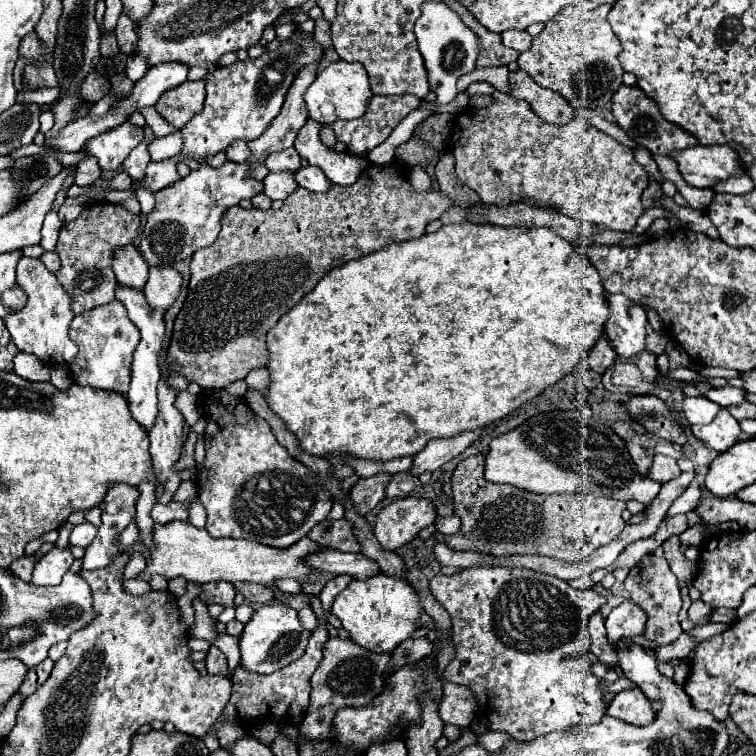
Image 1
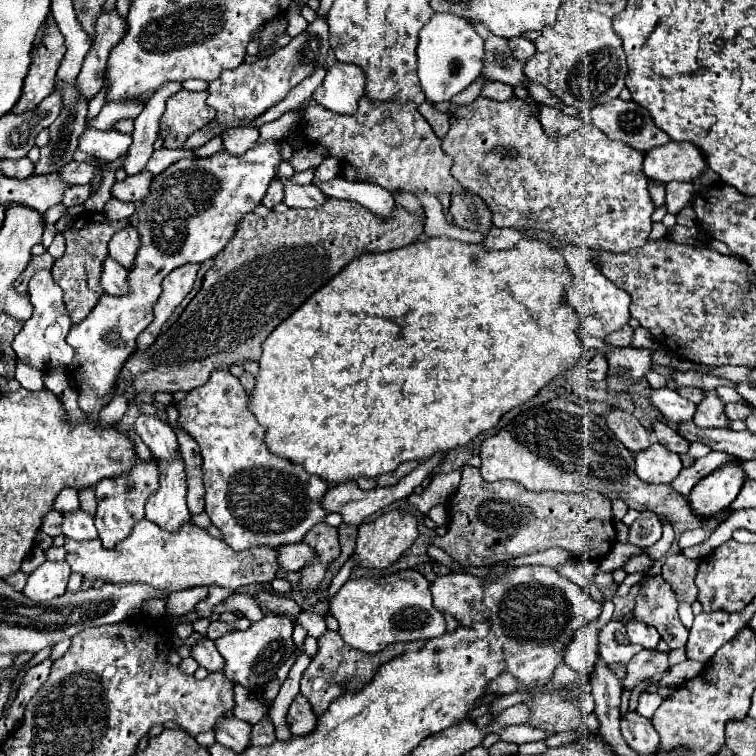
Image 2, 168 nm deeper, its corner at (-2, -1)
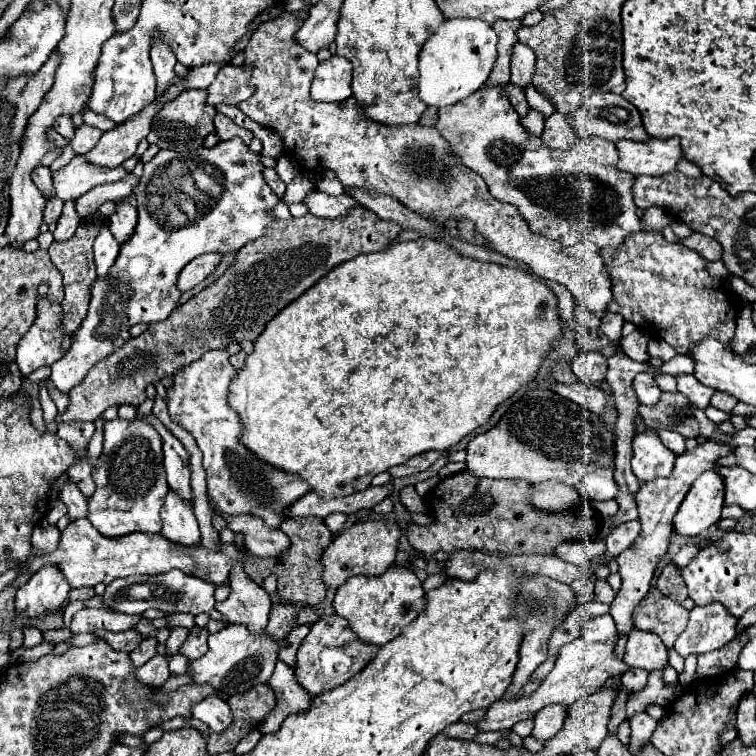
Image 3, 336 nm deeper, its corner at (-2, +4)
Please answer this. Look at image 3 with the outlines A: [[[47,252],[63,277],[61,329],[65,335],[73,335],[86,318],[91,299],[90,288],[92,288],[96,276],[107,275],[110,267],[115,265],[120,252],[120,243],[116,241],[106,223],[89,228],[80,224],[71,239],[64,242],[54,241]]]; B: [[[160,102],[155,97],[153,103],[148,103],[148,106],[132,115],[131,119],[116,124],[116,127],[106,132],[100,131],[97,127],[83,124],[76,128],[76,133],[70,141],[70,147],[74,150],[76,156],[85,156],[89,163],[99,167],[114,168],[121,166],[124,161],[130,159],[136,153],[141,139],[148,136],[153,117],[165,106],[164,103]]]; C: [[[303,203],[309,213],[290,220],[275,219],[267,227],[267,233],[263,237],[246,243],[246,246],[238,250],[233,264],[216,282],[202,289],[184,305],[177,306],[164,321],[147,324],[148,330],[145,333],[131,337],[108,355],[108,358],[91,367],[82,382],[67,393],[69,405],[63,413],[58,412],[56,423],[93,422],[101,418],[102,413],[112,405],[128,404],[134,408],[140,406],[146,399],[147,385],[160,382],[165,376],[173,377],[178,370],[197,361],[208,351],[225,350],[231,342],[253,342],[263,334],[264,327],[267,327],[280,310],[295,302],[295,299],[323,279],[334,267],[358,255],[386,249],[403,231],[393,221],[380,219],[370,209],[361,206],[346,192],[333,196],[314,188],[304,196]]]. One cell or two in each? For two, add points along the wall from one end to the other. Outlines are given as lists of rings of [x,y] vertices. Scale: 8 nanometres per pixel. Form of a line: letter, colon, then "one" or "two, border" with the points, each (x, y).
A: two, border (99, 225), (92, 244), (92, 262), (97, 275)
B: two, border (103, 132), (95, 145), (84, 155)
C: two, border (359, 205), (339, 218), (321, 218), (309, 213)

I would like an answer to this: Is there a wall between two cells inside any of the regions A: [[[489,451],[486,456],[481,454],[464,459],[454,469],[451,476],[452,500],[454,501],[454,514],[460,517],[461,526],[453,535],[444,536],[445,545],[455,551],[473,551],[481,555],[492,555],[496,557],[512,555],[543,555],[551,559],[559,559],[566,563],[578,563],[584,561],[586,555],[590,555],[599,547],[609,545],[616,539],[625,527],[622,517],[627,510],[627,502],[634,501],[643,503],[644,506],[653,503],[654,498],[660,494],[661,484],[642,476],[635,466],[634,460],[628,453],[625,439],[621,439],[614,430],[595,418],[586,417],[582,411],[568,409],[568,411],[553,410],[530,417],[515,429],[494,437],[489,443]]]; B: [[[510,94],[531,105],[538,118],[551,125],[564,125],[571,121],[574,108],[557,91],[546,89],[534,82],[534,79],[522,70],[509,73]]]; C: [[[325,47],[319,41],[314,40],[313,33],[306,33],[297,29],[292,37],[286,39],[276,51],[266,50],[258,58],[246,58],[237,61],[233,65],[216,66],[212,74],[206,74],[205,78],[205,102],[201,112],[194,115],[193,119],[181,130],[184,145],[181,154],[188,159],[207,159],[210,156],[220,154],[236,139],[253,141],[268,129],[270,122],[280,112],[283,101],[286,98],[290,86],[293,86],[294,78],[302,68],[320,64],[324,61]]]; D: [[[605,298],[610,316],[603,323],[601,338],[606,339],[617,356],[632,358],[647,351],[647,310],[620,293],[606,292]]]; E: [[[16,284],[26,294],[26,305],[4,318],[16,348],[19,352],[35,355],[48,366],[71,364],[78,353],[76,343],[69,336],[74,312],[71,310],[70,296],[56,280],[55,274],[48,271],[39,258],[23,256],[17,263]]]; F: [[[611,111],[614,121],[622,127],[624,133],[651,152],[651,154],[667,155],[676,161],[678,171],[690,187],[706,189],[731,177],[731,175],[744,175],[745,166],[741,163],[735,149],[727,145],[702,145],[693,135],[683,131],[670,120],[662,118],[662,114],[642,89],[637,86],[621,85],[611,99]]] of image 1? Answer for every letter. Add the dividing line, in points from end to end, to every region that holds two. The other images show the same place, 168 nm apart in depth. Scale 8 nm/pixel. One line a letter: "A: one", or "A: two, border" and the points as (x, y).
A: two, border (485, 456), (483, 476), (492, 482), (507, 483), (537, 493), (591, 492), (626, 502)
B: one
C: one
D: one
E: one
F: two, border (699, 144), (673, 150), (669, 155)

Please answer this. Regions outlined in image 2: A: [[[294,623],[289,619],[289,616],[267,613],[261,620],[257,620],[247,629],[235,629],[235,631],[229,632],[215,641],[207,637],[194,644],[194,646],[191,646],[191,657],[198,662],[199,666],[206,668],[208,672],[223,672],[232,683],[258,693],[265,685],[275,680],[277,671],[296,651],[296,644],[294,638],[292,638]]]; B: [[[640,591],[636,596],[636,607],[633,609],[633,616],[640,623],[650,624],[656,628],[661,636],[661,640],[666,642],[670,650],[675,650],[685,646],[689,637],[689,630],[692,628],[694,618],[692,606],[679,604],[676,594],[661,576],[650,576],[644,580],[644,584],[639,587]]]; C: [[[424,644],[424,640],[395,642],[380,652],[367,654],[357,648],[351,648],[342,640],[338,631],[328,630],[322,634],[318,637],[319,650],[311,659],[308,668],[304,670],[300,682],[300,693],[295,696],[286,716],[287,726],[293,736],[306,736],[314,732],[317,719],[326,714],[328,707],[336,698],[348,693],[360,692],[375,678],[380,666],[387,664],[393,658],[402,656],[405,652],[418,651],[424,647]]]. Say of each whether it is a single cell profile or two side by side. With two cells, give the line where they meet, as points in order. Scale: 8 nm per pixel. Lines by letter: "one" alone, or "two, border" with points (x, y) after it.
A: two, border (215, 641), (215, 646), (224, 661), (223, 671)
B: two, border (679, 604), (677, 606), (679, 621), (688, 630)
C: two, border (300, 692), (310, 704), (311, 710), (317, 718)

